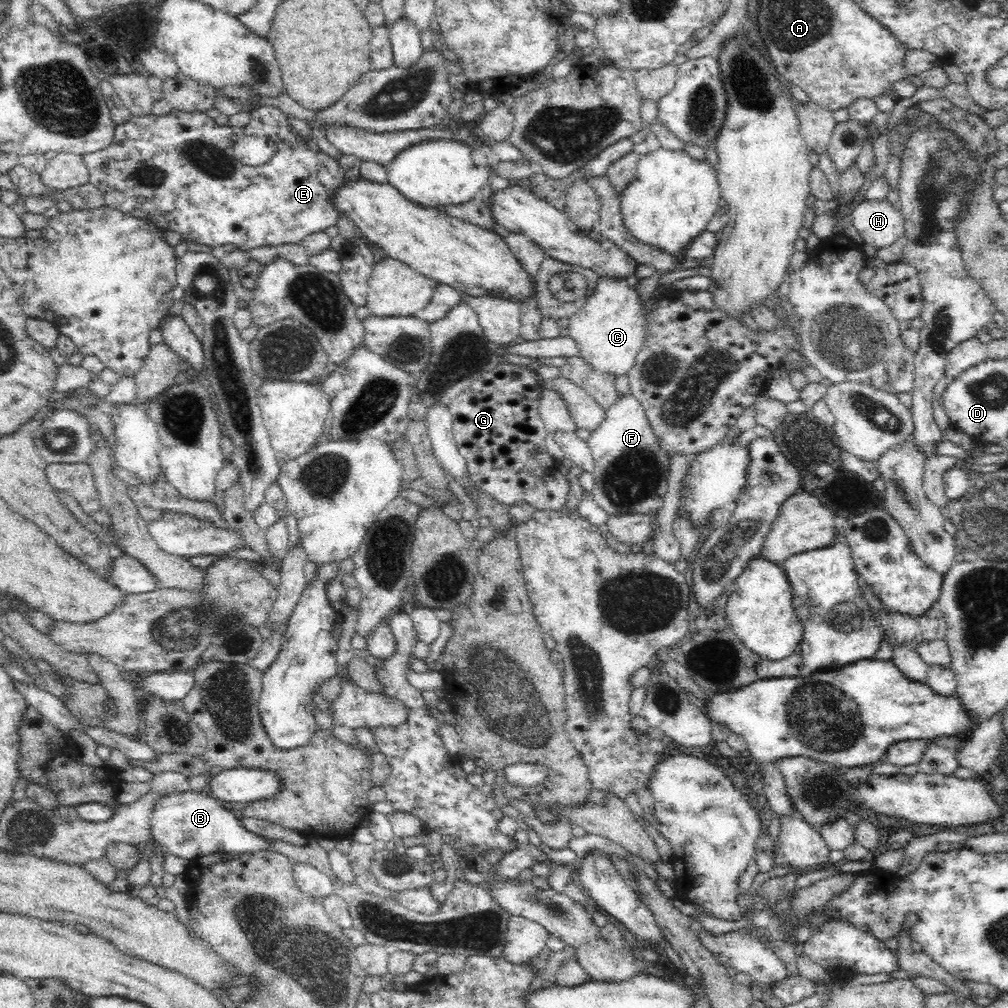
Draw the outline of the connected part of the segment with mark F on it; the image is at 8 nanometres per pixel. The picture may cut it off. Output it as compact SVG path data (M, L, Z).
M628 392L626 396L617 398L605 412L605 419L598 429L594 430L587 440L591 454L593 455L592 476L595 480L591 493L602 510L610 514L650 514L662 508L664 496L668 492L668 472L670 468L670 456L664 452L658 444L657 437L646 418L646 411L636 400L636 397Z

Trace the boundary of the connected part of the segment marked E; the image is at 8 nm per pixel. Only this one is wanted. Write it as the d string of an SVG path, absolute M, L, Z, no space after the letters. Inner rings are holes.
M260 105L255 109L250 109L250 112L251 121L245 127L242 127L244 133L249 132L249 134L255 136L262 134L264 137L270 138L278 149L277 153L273 155L273 160L266 164L258 167L247 166L243 169L240 169L240 166L224 166L224 140L226 140L224 121L214 122L214 119L206 115L206 111L180 112L180 110L172 109L167 115L132 115L127 122L118 124L115 128L112 144L108 148L83 156L84 163L86 163L89 171L89 182L102 193L106 207L136 218L152 221L156 227L162 227L164 230L174 230L174 232L181 234L182 241L198 242L198 244L206 244L210 247L233 244L238 249L247 251L258 248L258 246L298 244L305 236L313 232L322 232L328 227L335 226L339 218L339 211L333 196L345 186L346 182L345 171L339 166L339 162L328 154L324 154L324 152L310 151L308 147L302 146L297 140L299 134L288 123L288 116L277 107ZM210 132L220 132L220 134L224 132L224 140L218 140L218 142L212 140L212 144L210 144Z

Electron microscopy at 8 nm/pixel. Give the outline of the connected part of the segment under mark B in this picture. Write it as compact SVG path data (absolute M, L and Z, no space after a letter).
M188 790L182 794L168 794L156 800L156 806L150 816L150 838L145 842L147 846L156 843L163 846L166 853L173 854L189 861L195 857L202 857L212 853L253 853L269 849L272 839L267 839L248 831L242 824L242 818L228 805L212 797L207 791L196 792Z

